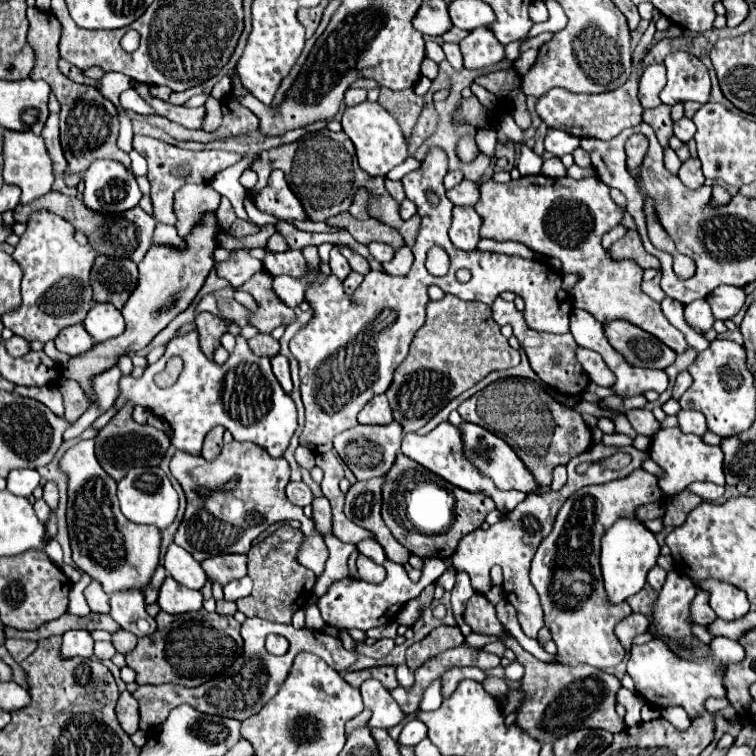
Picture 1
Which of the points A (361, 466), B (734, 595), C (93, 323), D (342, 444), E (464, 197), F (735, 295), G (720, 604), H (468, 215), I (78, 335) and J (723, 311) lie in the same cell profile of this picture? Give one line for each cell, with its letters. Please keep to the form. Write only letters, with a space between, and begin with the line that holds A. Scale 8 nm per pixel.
A D
B G
C
E
F J
H
I

